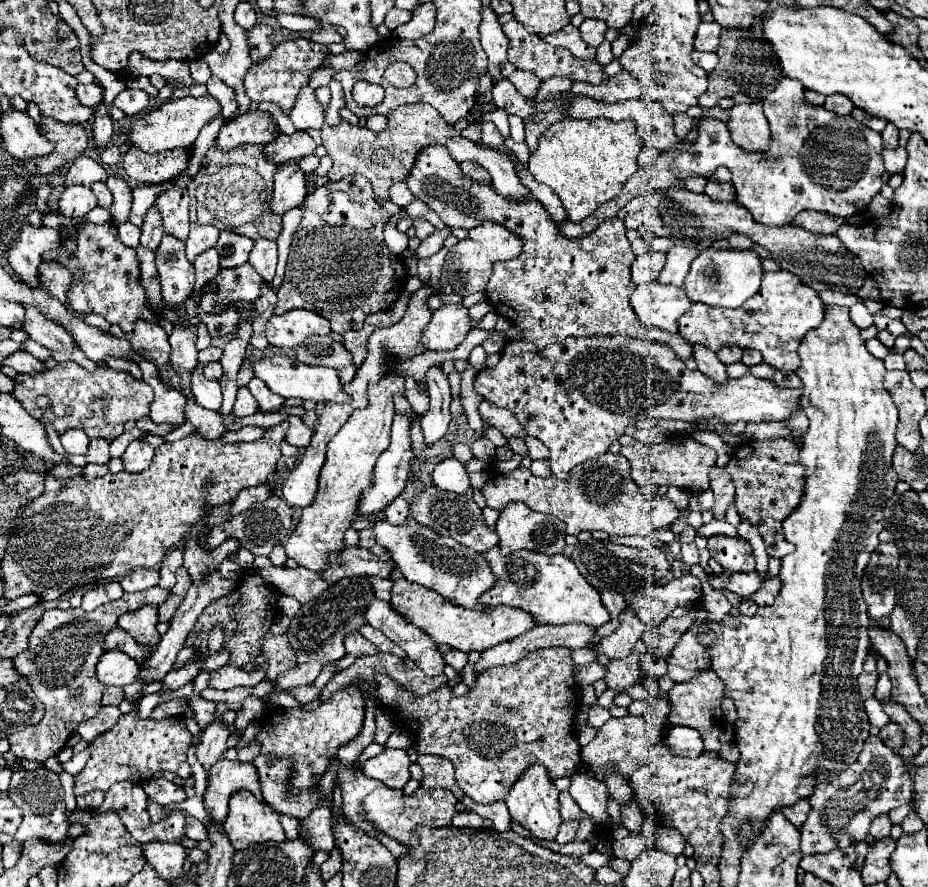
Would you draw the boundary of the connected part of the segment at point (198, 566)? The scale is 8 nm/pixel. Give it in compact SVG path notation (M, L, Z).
M189 538L185 542L185 560L183 560L183 566L187 568L193 584L201 586L207 582L207 578L219 568L219 564L239 548L239 542L237 540L227 540L223 542L219 548L207 552L207 550L201 550L197 546L197 538Z

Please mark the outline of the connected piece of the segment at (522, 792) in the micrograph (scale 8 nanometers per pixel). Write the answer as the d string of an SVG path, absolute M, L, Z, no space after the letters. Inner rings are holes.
M531 766L529 770L525 770L525 776L521 776L513 788L509 790L505 804L509 808L509 814L515 822L519 822L523 828L527 828L535 838L541 840L555 840L557 836L557 828L563 822L559 816L559 800L557 800L559 792L555 790L553 782L549 782L547 770L543 766Z

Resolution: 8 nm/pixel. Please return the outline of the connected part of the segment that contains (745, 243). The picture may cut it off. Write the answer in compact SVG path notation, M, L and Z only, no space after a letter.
M731 234L729 238L725 238L725 240L717 240L717 242L713 242L713 248L733 248L733 250L749 250L753 246L753 242L751 242L751 238L749 236L745 236L745 234Z

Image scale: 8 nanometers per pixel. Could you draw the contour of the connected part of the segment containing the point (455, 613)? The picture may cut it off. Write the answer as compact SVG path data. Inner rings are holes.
M401 578L393 584L391 606L399 614L403 614L409 622L413 622L421 630L425 630L437 644L449 644L463 652L473 652L473 650L483 652L497 644L509 642L517 636L521 636L523 632L529 632L529 630L541 626L539 622L533 620L533 616L525 614L523 610L511 608L511 606L493 606L487 610L469 610L463 606L455 606L441 594L435 594L433 590L427 590L423 586L405 582L405 578Z

